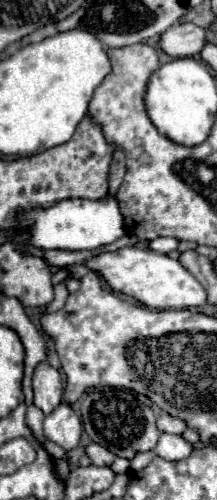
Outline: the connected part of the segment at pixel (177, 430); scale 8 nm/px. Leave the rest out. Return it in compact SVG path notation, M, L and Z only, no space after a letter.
M164 412L158 418L158 428L160 428L160 432L168 432L168 434L182 434L186 430L186 422Z

